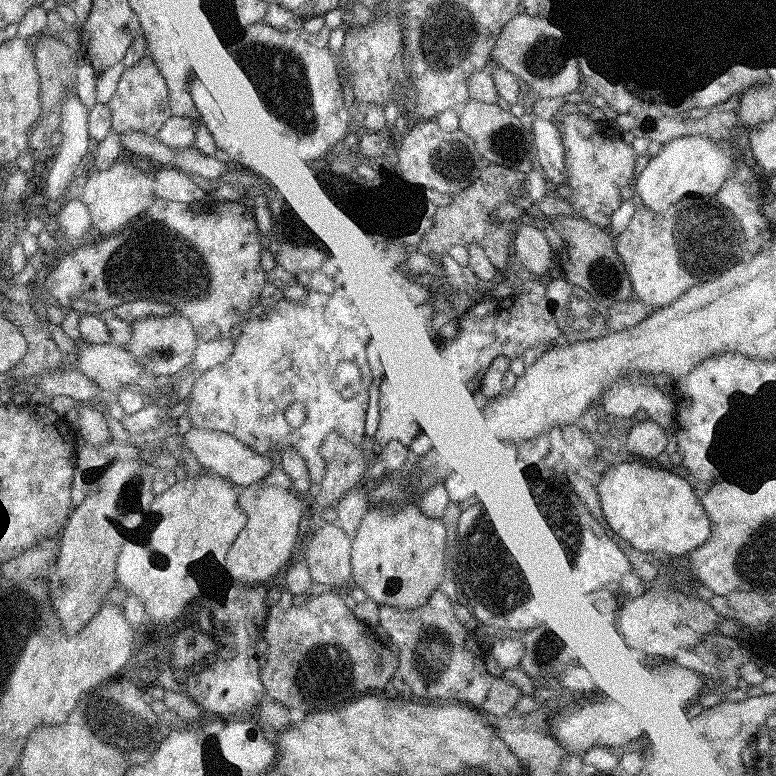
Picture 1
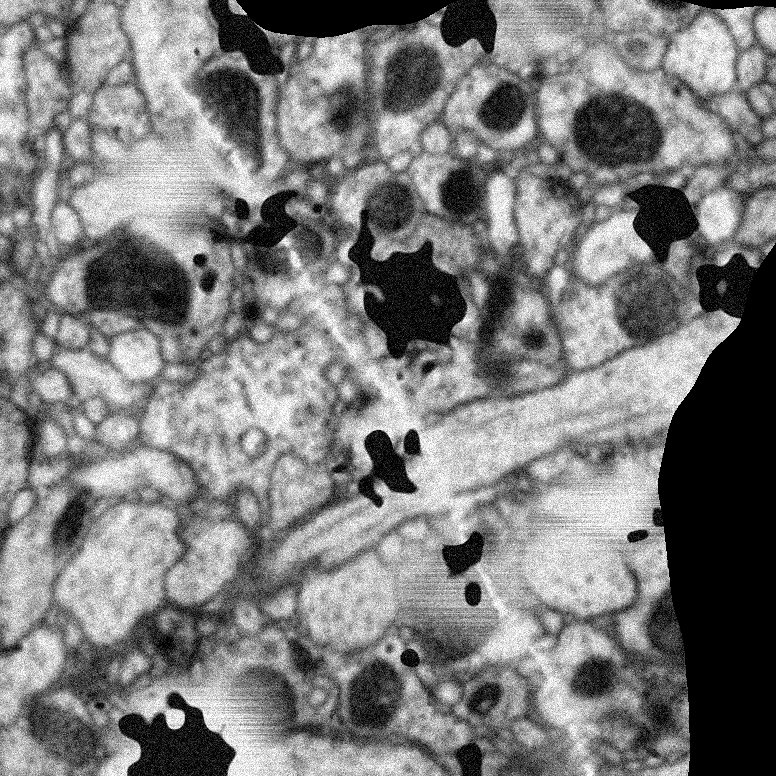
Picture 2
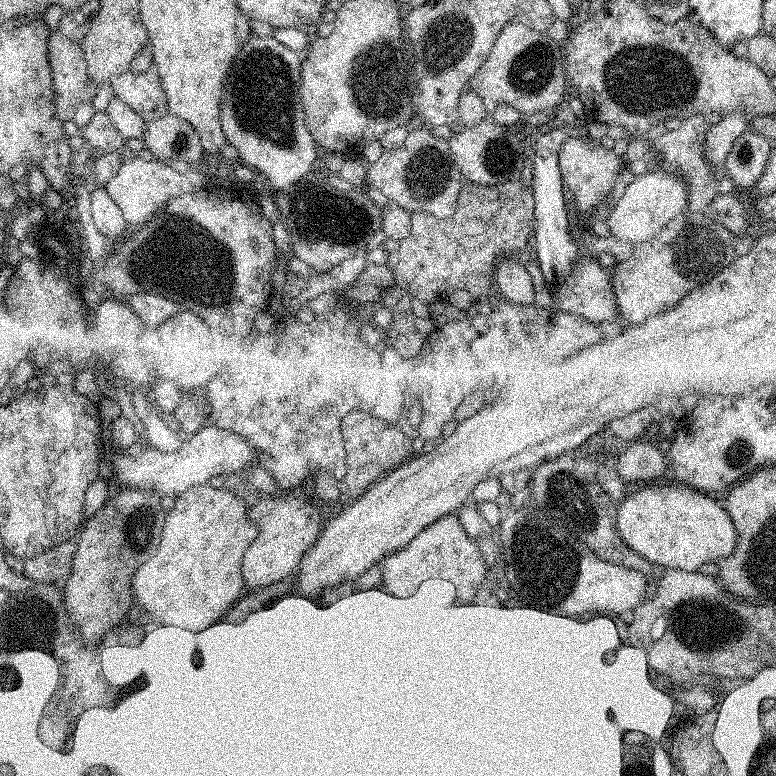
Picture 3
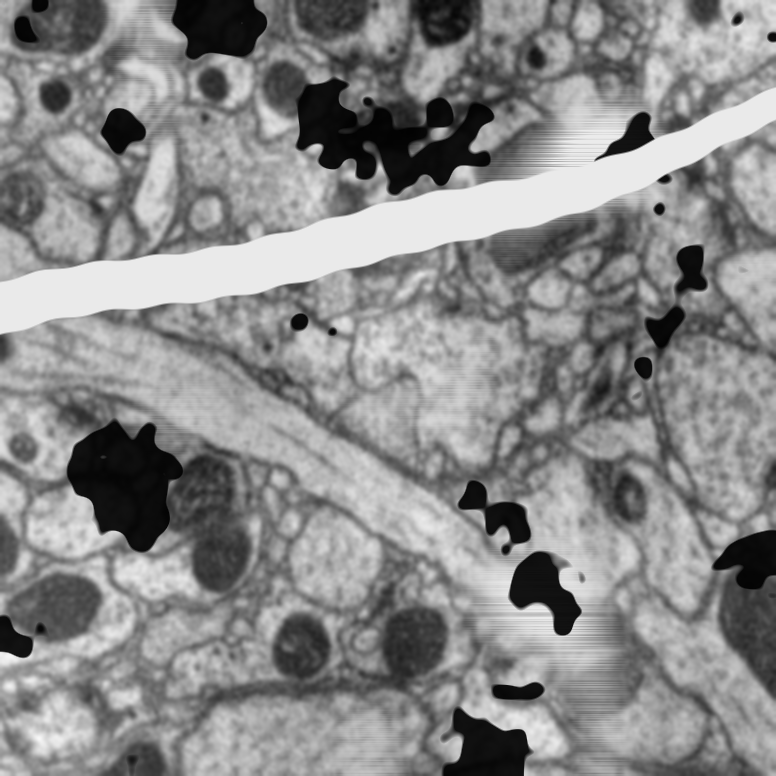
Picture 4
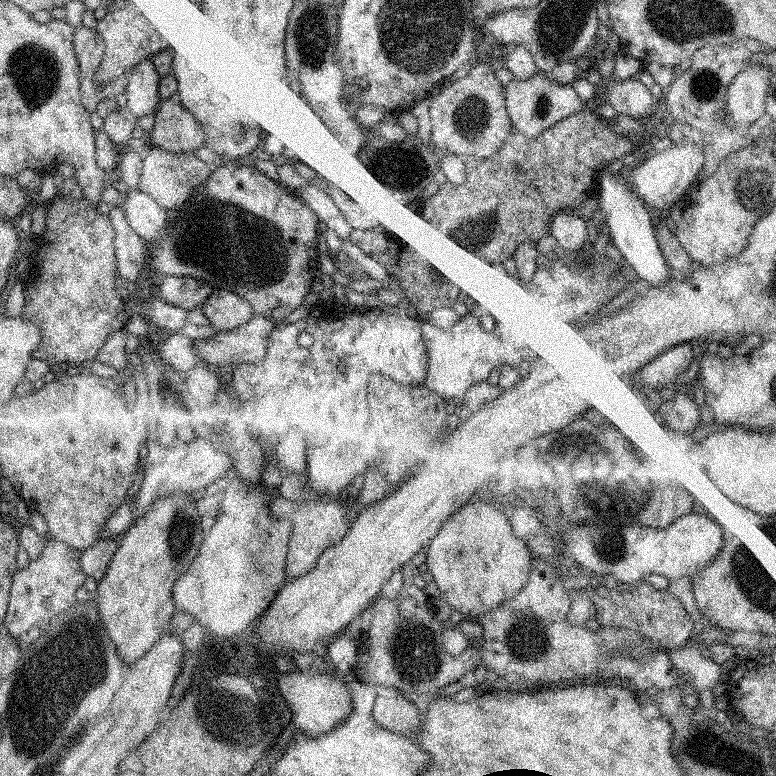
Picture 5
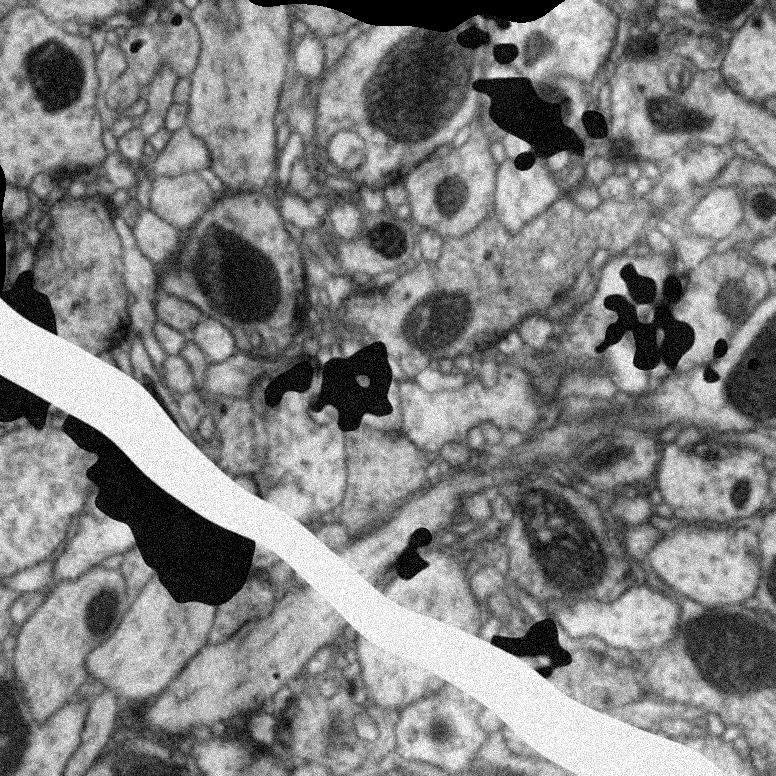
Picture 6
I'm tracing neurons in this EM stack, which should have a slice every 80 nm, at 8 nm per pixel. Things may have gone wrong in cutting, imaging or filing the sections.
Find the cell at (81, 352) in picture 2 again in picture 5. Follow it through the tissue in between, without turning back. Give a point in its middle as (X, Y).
(248, 344)

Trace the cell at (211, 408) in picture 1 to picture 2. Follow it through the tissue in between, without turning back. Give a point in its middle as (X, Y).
(279, 388)

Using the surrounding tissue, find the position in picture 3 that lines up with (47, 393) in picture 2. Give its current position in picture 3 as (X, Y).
(111, 378)

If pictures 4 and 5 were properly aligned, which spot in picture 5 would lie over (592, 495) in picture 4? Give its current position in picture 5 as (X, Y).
(217, 514)

